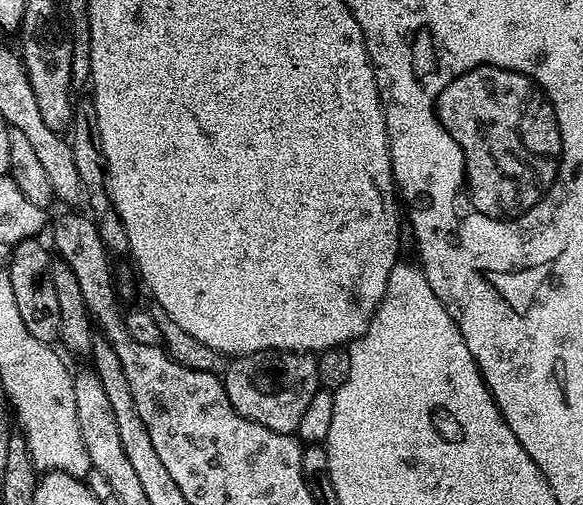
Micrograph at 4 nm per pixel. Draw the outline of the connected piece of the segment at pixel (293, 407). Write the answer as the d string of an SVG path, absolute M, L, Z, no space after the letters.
M256 351L252 355L237 355L225 366L222 378L226 397L230 397L230 405L234 405L239 415L283 435L296 432L302 421L302 413L306 413L314 393L320 387L316 359L302 351Z

